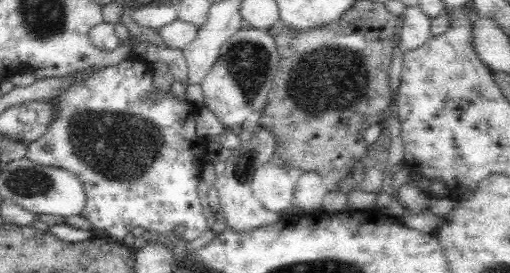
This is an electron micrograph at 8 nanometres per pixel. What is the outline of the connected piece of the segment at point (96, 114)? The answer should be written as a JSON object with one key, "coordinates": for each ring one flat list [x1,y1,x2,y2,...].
{"coordinates":[[131,58,122,62,121,64,114,64,108,66,100,73,89,75,88,79,83,81,82,85,70,88,70,91,59,93,58,97,52,100,59,100,59,114,56,116,56,121,51,125,49,132,46,132,42,138,30,144,26,158,41,164,42,166,52,166,56,168,63,168,64,170,75,173,84,185,85,194,87,197,87,206,82,216,88,218,93,224,93,228,102,228,109,234,112,240,124,240,124,236,131,232,136,226,141,226,148,232,154,234,162,234,169,241,172,240,173,246,177,245,180,237,176,235,174,229,180,224,186,224,186,229,181,238,183,241,190,242,202,236,206,231,206,217,204,216,202,202,199,198,198,186,200,186,201,174,203,165,207,162,205,157,207,155,208,139,198,135,197,132,197,107,185,99,180,100,166,90,165,93,159,94,155,89,154,76,152,70,149,68,149,62,139,58]]}

